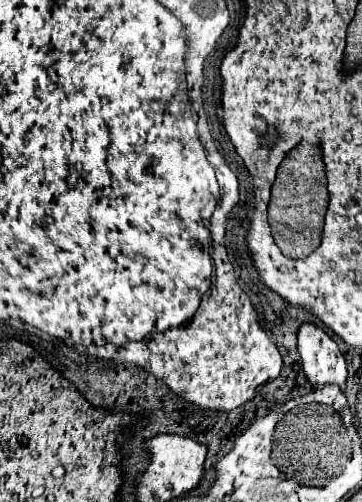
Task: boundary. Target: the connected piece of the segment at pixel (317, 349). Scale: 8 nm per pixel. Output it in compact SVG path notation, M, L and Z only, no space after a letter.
M304 323L298 329L298 351L302 357L302 369L308 377L308 381L314 387L324 387L324 385L338 385L342 391L346 387L346 359L340 351L340 347L336 345L336 341L320 327L312 325L312 323Z

